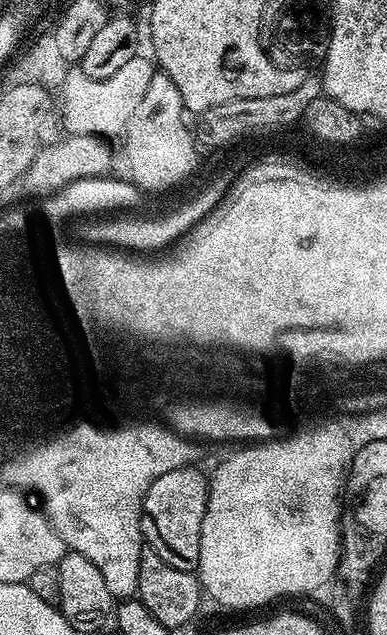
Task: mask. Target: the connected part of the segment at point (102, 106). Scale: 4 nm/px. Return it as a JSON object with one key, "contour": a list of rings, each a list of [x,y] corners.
{"contour":[[[140,54],[129,58],[129,62],[113,74],[113,78],[94,80],[82,70],[68,71],[61,87],[61,120],[66,131],[71,134],[94,134],[100,138],[122,137],[133,110],[137,110],[137,102],[145,98],[145,90],[149,90],[149,82],[157,71],[156,65],[148,57],[147,61],[145,56]]]}

